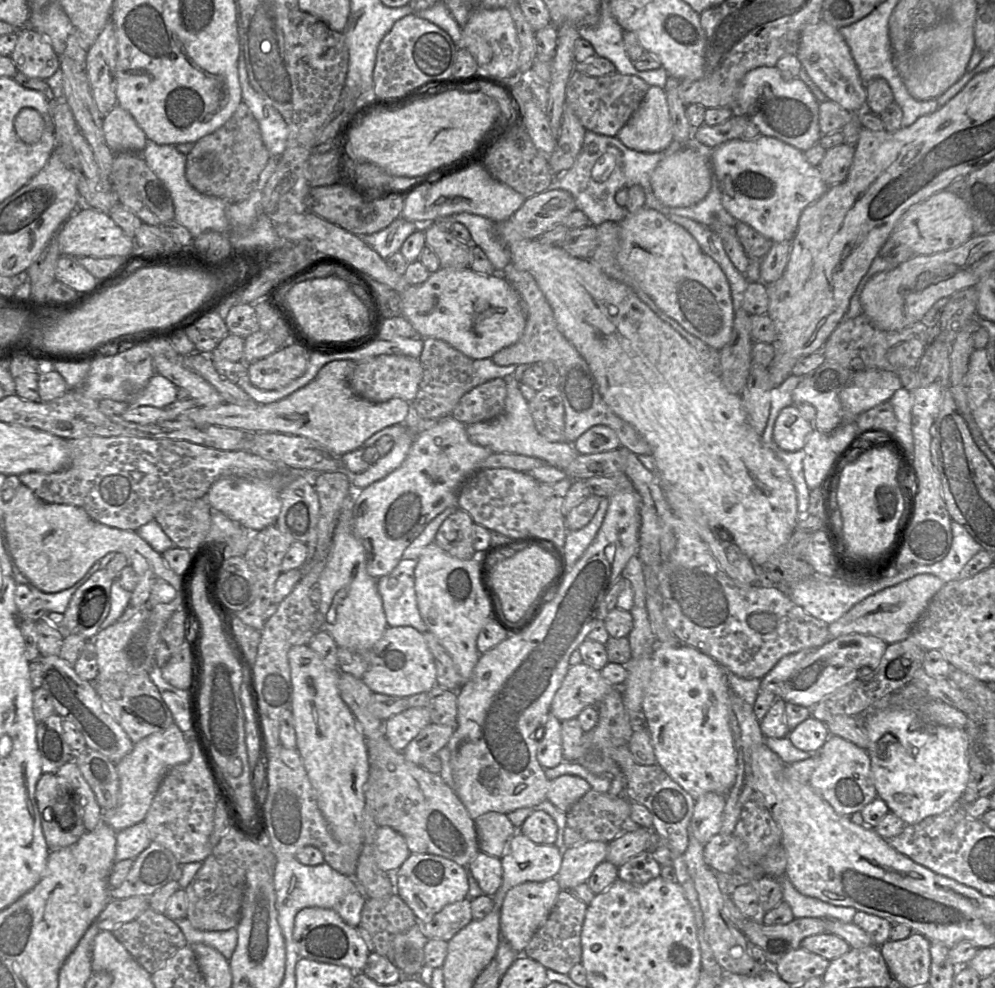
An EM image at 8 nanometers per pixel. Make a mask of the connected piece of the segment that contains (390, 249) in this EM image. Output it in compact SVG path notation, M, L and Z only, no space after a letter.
M399 217L378 232L358 236L383 259L386 259L391 254L399 252L403 242L415 231L414 222Z

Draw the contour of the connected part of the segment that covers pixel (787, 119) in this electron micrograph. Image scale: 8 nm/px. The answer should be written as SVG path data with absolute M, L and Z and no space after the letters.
M757 67L749 71L741 82L738 95L737 111L734 114L747 117L754 123L761 135L771 136L805 152L819 142L822 135L819 128L819 102L808 86L798 77L785 79L781 70L774 67Z

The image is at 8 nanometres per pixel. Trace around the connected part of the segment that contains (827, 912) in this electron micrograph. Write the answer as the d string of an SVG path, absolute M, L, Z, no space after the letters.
M785 875L777 878L782 887L783 901L791 908L794 918L814 917L852 922L857 909L836 906L817 898L805 896L794 888Z

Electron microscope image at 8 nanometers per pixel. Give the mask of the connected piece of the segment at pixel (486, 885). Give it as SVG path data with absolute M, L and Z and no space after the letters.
M479 851L466 867L487 896L493 896L502 884L500 858Z

